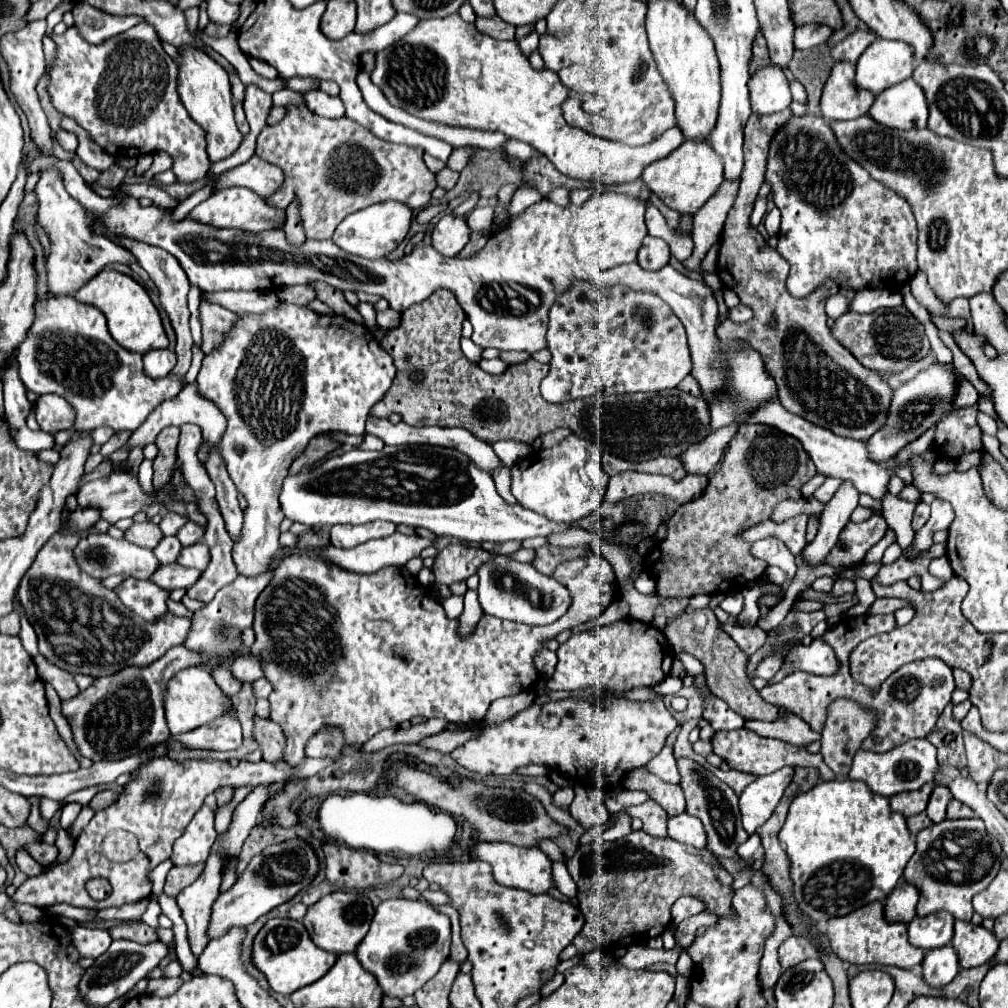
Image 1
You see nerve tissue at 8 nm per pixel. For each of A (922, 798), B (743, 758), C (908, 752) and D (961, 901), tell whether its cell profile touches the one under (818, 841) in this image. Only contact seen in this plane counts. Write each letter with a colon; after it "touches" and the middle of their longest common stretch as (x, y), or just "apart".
A: touches (895, 811)
B: touches (829, 779)
C: touches (867, 786)
D: touches (910, 858)

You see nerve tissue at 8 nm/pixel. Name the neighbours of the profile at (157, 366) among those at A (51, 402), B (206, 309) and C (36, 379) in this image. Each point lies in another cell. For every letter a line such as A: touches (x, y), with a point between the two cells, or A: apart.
A: apart
B: apart
C: touches (148, 375)

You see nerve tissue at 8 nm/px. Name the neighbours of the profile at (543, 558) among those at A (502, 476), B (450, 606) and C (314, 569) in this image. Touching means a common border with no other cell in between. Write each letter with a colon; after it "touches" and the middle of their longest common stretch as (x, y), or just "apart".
A: apart
B: apart
C: touches (563, 561)

